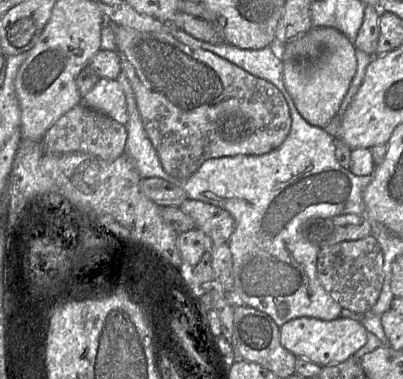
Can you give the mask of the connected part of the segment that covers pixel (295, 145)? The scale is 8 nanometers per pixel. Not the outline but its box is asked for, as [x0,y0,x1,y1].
[116,29,373,327]

